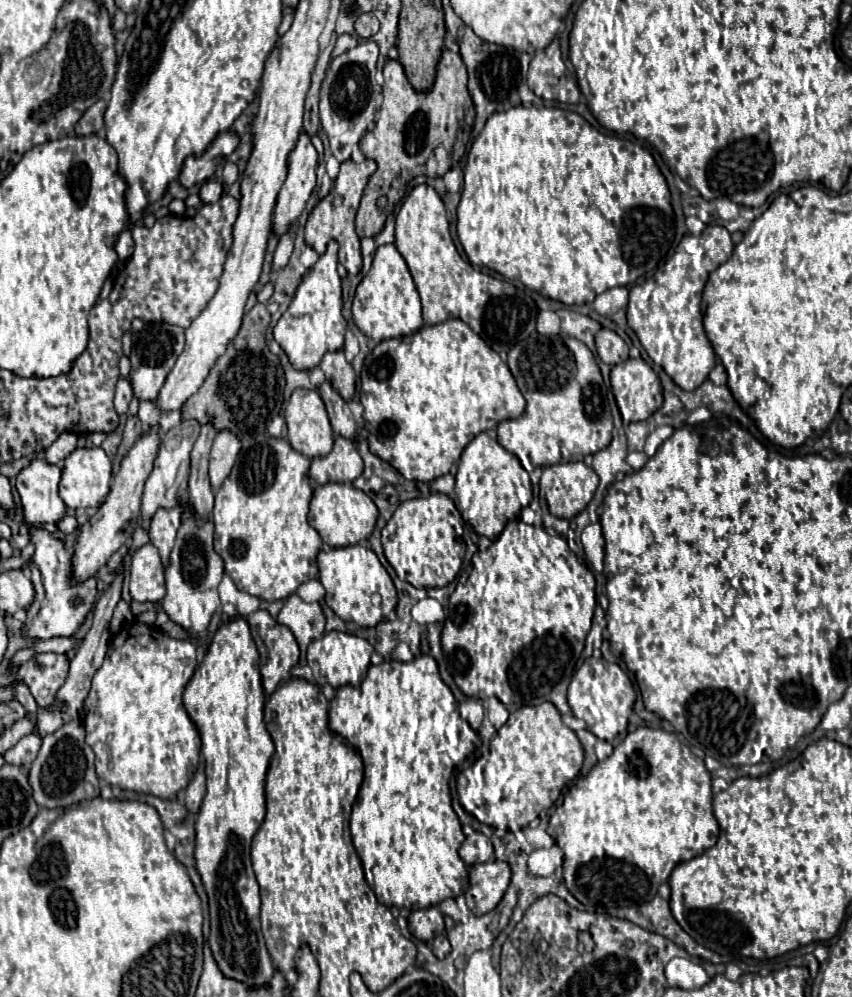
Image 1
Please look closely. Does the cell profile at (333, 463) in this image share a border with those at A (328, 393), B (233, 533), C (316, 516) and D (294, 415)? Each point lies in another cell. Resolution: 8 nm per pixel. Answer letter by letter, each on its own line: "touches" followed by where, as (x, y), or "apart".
A: touches (345, 437)
B: touches (308, 472)
C: touches (333, 482)
D: touches (328, 452)

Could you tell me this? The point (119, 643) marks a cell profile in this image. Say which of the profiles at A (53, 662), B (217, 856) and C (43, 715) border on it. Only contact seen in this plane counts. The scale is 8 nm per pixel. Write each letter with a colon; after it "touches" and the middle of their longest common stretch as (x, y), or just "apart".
A: apart
B: touches (187, 711)
C: touches (93, 677)

